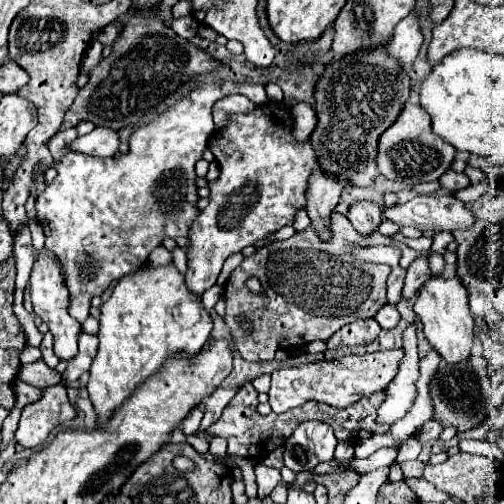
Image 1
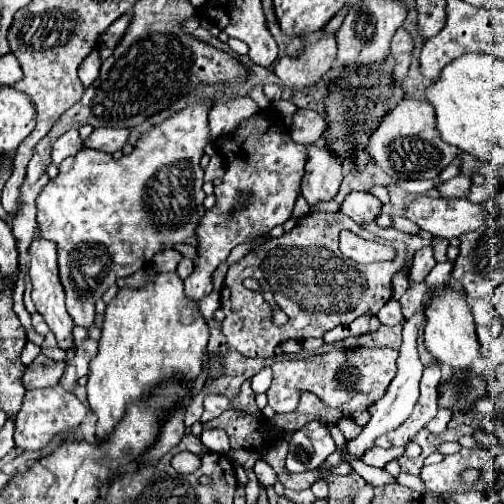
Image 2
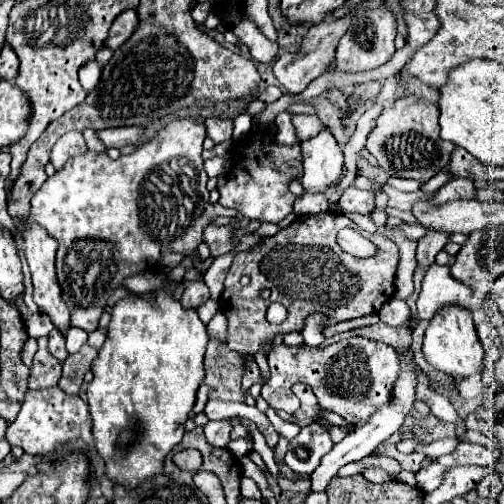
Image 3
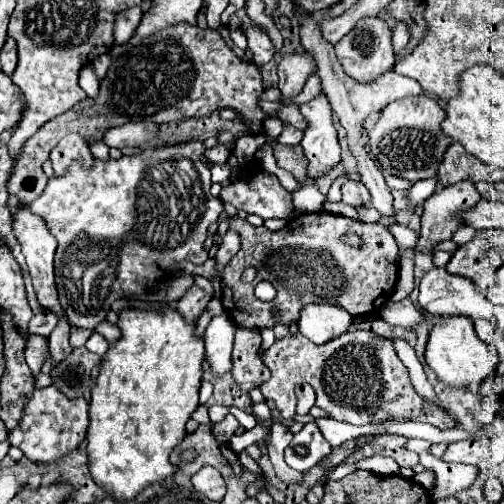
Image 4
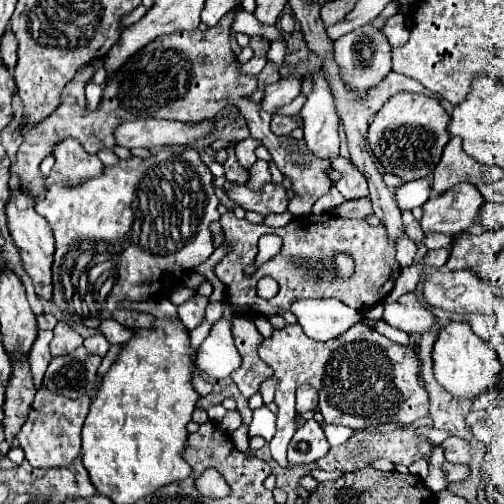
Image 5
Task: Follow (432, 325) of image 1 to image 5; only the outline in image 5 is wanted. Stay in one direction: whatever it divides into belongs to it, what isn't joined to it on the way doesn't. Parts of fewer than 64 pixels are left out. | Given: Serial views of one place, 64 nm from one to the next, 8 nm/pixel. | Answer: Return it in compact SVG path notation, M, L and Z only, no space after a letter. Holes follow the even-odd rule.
M468 322L446 324L438 334L432 356L434 356L434 378L444 390L448 390L456 398L472 400L480 394L490 392L500 380L502 362L498 360L496 352L472 332Z

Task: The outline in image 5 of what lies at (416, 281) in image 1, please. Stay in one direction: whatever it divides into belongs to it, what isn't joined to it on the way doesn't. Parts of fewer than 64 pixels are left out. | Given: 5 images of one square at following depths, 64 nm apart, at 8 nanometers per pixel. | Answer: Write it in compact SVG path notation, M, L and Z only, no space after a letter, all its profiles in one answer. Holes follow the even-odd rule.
M468 182L456 184L448 192L430 198L422 208L422 230L424 232L442 232L442 234L458 234L462 230L480 224L480 214L486 200L480 190Z

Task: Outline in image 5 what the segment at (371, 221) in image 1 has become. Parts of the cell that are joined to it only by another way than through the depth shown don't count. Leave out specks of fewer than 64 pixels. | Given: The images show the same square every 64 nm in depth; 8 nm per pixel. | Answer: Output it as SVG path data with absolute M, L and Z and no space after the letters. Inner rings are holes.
M334 156L332 168L340 172L340 180L336 182L336 188L344 198L362 198L368 196L368 180L366 176L356 168L356 164L350 158Z

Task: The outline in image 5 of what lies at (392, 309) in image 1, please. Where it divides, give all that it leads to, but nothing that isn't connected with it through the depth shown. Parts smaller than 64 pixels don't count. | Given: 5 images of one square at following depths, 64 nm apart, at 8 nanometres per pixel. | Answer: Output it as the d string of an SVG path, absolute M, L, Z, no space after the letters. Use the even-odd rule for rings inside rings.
M406 292L396 302L384 304L384 320L406 334L424 334L438 324L430 306L420 302L416 292Z

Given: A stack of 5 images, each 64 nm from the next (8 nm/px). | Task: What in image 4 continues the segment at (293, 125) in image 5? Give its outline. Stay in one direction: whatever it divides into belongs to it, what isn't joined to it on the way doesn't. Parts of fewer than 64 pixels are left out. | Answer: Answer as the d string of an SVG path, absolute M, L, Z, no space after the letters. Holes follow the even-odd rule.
M272 116L272 118L266 120L266 132L268 132L270 138L278 138L278 136L282 134L284 126L286 126L286 122L282 122L280 118L274 118L274 116Z

